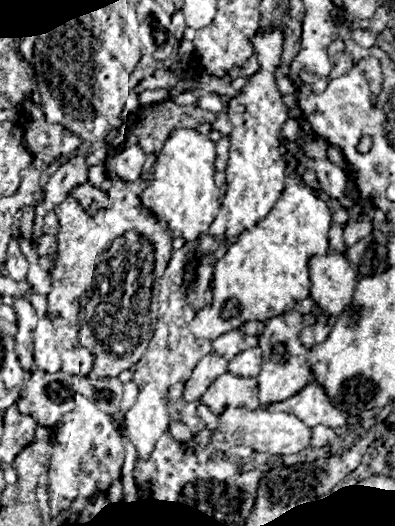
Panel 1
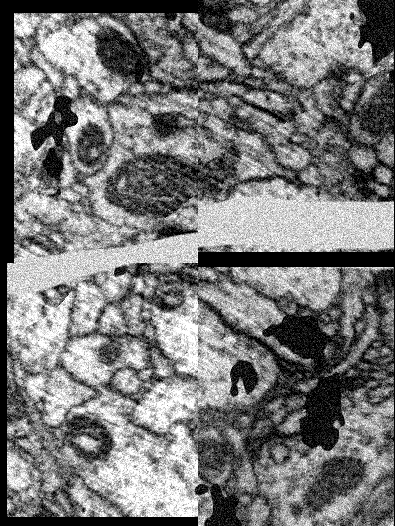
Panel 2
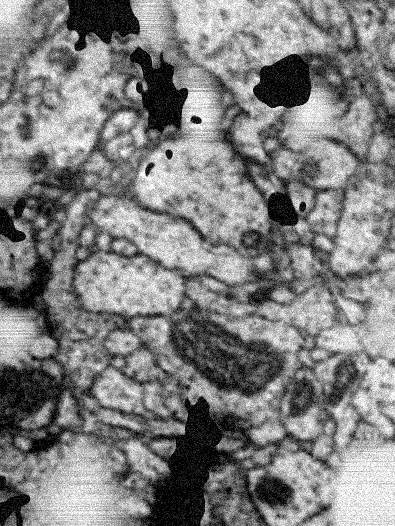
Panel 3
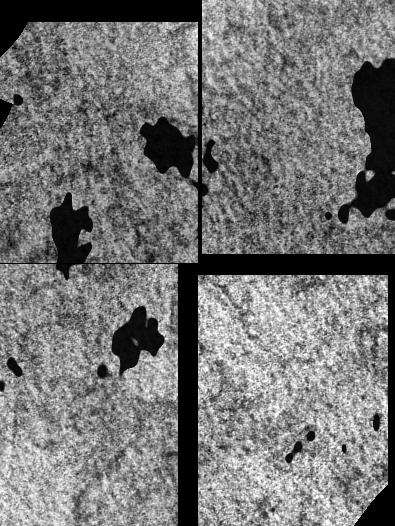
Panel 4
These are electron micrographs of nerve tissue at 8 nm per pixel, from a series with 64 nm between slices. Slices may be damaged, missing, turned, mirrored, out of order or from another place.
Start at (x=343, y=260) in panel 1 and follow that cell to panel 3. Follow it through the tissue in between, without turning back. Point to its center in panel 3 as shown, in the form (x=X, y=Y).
(x=255, y=106)

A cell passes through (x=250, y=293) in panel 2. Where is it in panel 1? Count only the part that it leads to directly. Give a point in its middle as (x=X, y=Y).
(x=256, y=172)

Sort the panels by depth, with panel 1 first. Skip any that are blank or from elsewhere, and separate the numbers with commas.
1, 2, 3, 4

